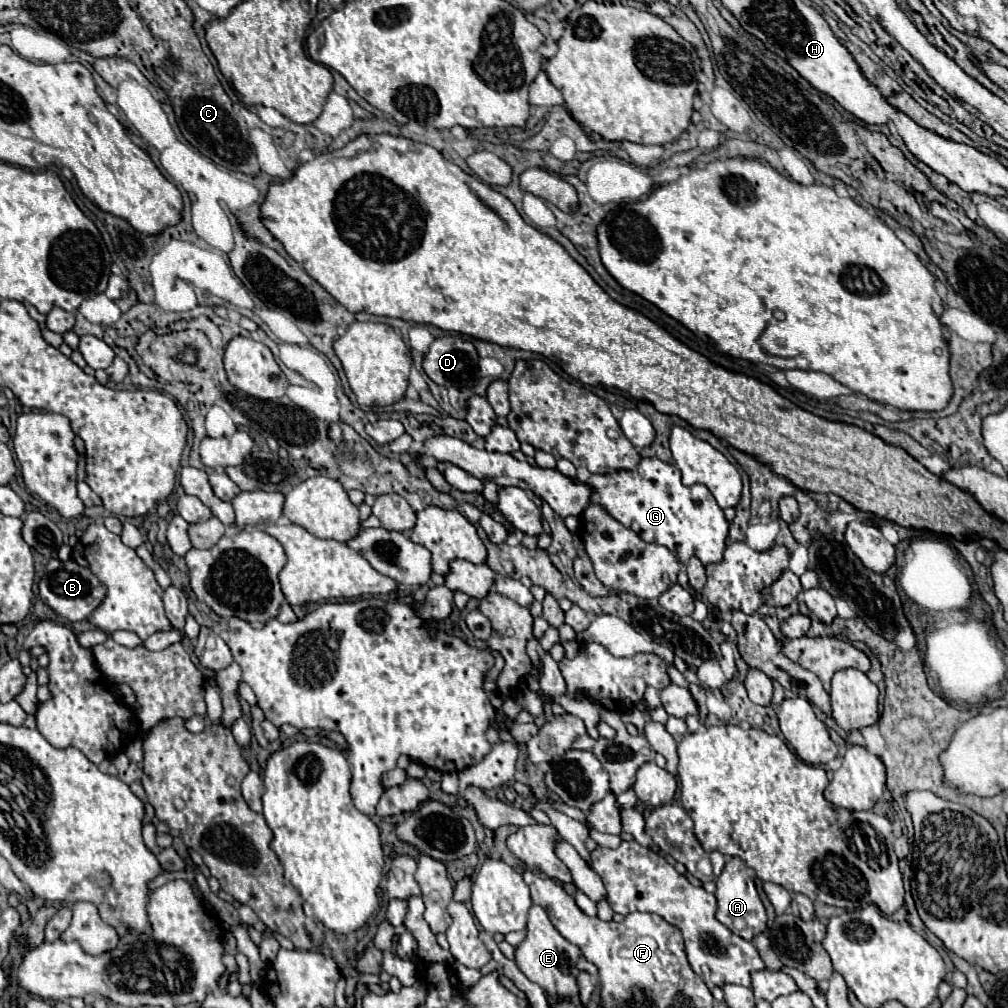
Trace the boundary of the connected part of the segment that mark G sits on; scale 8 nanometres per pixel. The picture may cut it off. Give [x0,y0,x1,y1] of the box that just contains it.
[587,459,729,565]

